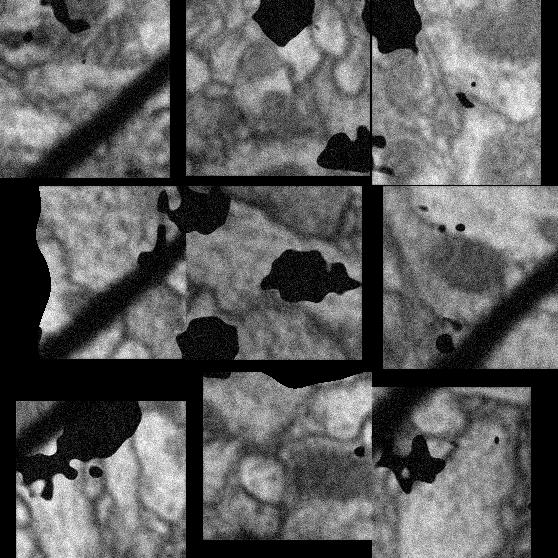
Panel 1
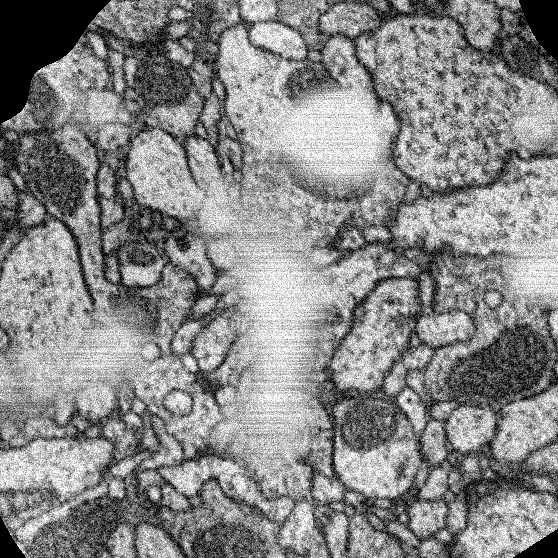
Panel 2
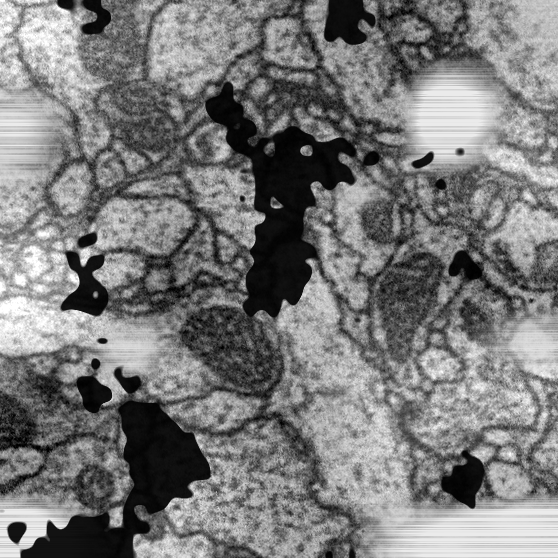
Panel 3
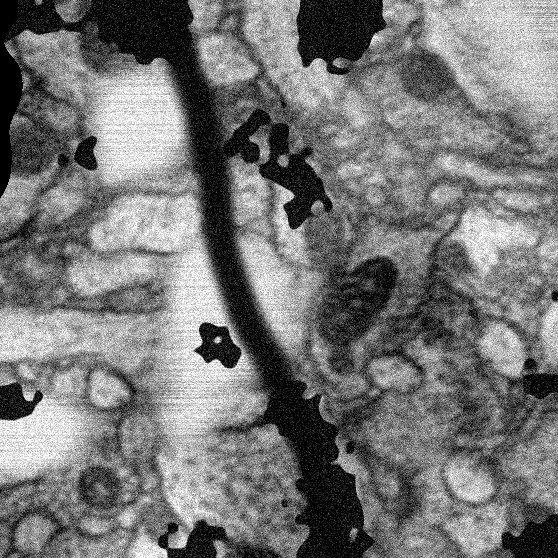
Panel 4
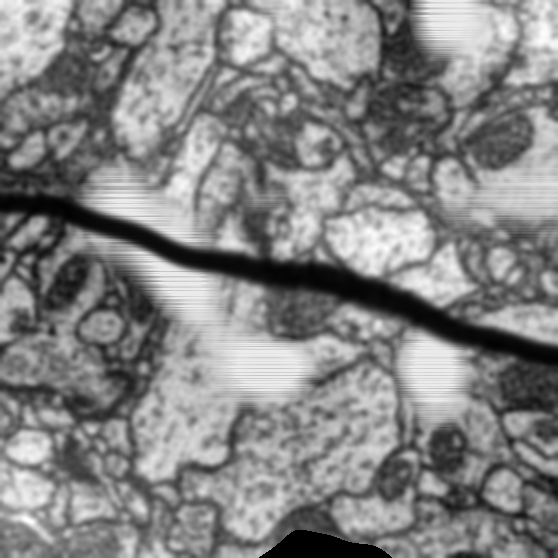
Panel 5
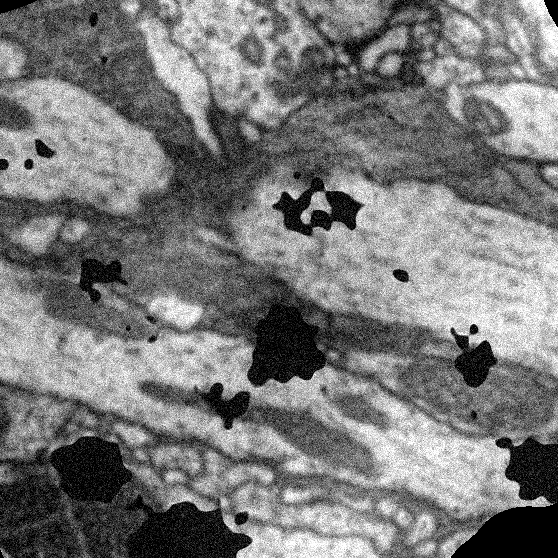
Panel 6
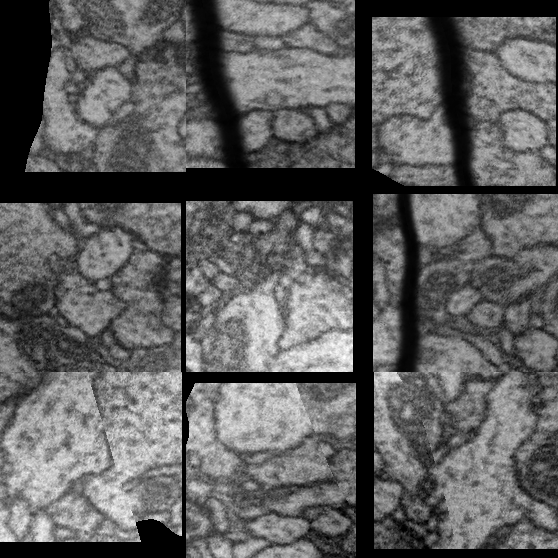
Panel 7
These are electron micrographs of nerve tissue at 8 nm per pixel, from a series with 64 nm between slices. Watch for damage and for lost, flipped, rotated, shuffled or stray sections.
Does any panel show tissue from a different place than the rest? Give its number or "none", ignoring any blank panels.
6

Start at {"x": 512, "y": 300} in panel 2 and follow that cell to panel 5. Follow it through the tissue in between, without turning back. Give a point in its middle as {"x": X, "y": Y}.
{"x": 50, "y": 358}

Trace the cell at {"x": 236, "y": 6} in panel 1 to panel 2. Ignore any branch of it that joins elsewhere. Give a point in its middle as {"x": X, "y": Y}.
{"x": 436, "y": 485}

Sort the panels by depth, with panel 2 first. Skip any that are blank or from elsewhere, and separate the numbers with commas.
2, 1, 7, 4, 3, 5

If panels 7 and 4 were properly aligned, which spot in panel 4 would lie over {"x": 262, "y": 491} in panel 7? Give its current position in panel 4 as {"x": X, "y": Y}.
{"x": 509, "y": 164}

